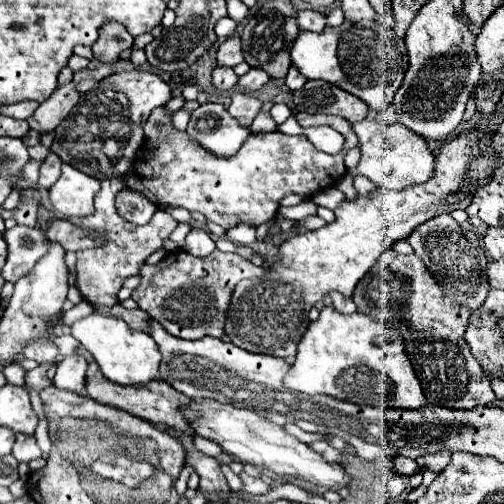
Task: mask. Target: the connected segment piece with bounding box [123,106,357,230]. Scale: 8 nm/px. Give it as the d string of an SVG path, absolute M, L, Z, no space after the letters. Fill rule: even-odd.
M159 106L147 118L145 144L137 152L137 158L123 184L125 188L143 194L159 208L179 206L191 212L201 212L209 222L215 222L225 230L241 222L259 226L277 214L279 200L283 196L299 194L309 198L341 180L345 174L345 154L357 146L357 134L345 118L305 112L295 114L295 118L301 128L323 124L331 126L343 134L345 150L339 154L325 154L317 150L303 134L287 136L283 132L267 132L251 134L235 156L221 158L201 148L185 130L177 130L167 108ZM159 122L163 124L163 130L155 128Z

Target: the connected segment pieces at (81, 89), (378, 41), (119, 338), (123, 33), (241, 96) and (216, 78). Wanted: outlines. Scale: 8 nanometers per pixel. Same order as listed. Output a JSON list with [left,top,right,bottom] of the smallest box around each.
[[73,63,114,95],[291,20,409,110],[71,312,161,386],[91,22,133,62],[227,92,263,126],[213,66,237,90]]

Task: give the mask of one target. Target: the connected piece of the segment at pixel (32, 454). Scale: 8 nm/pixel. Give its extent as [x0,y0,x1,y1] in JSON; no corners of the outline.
[13,434,41,462]

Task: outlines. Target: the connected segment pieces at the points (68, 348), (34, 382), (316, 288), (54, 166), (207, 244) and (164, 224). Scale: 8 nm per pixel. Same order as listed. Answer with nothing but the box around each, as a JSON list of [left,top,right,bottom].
[[53,334,81,359],[25,366,51,392],[225,130,495,358],[37,152,61,188],[185,228,215,256],[71,178,177,306]]

